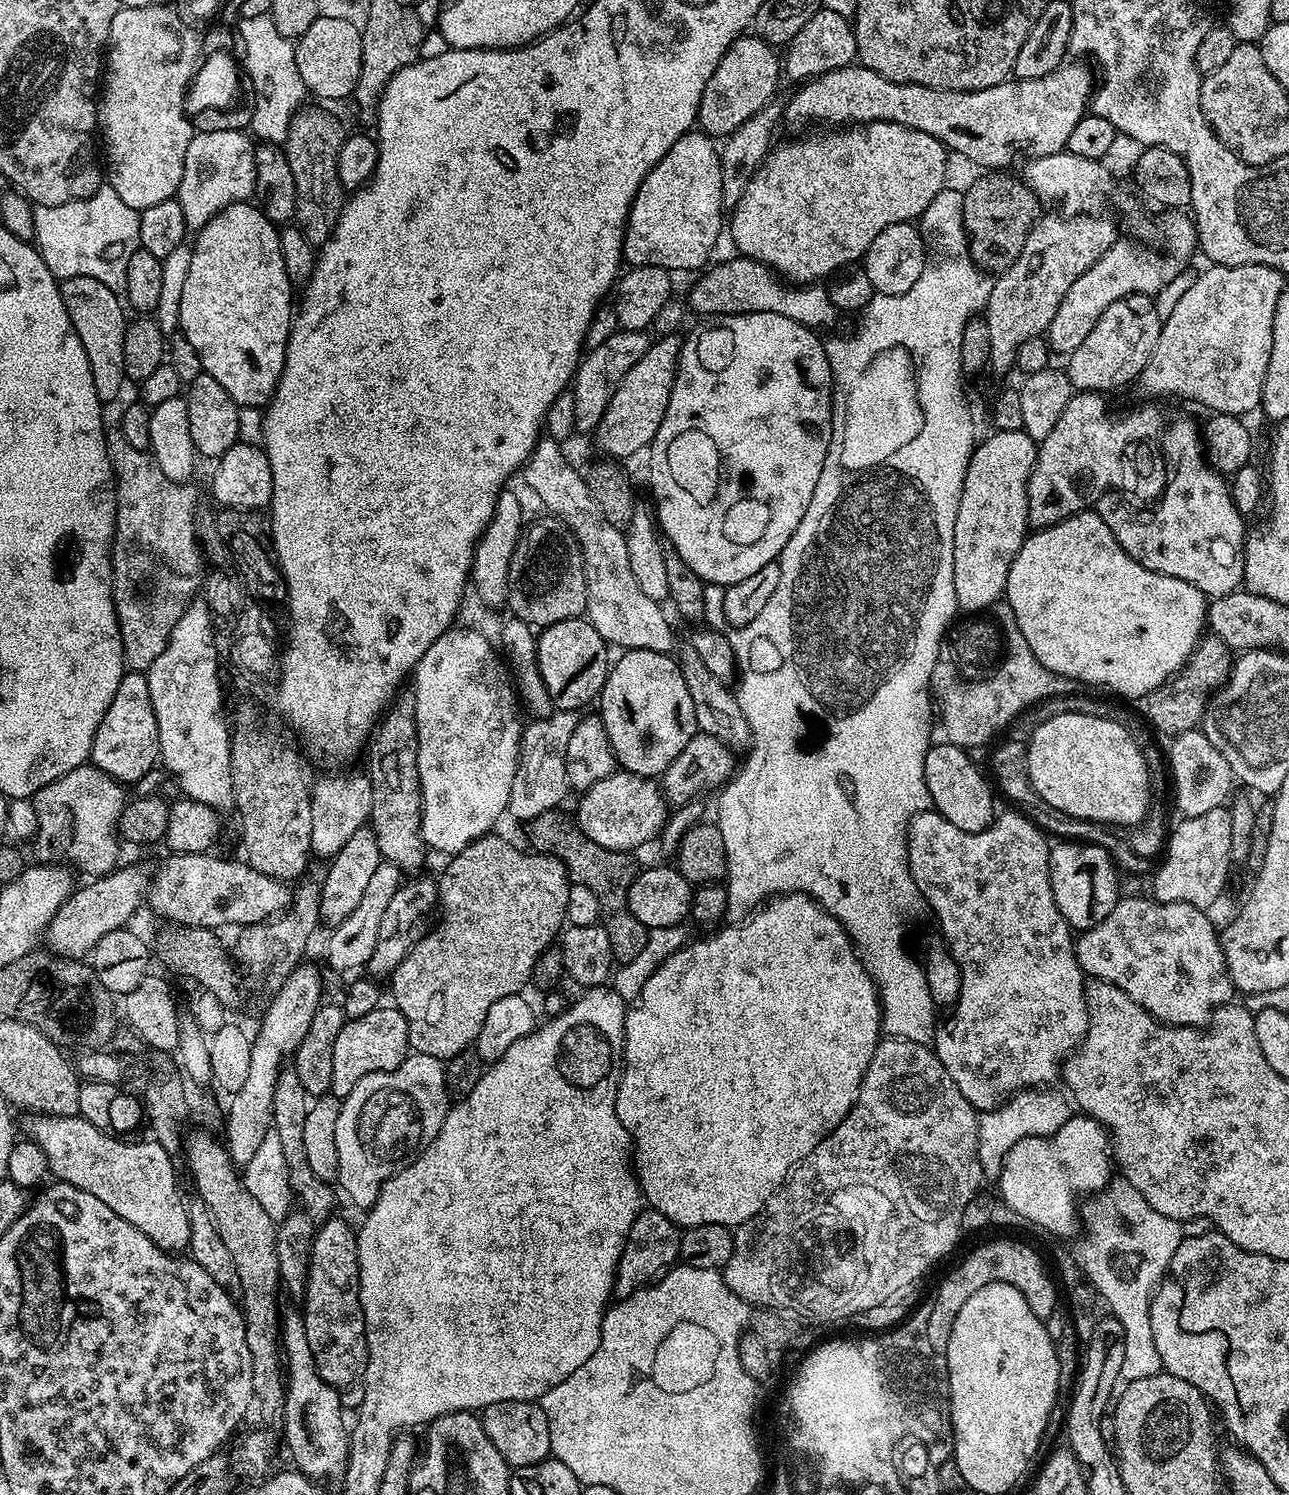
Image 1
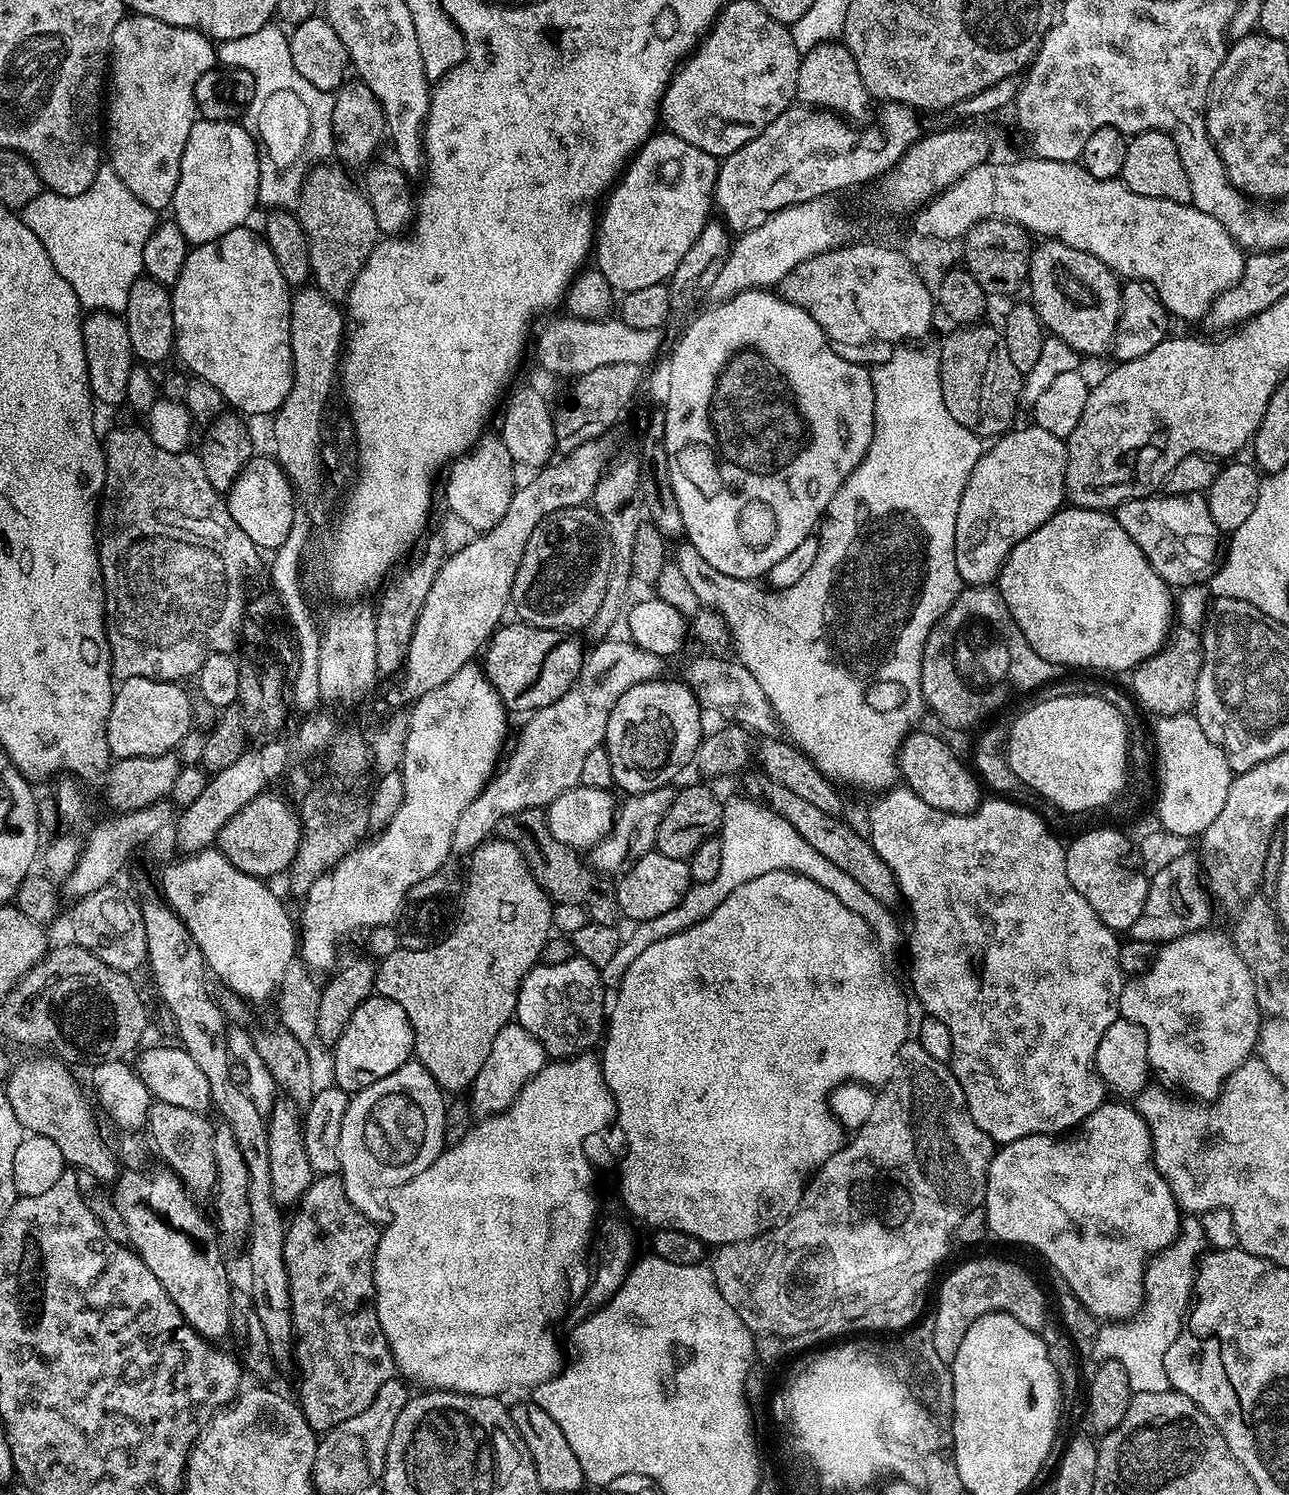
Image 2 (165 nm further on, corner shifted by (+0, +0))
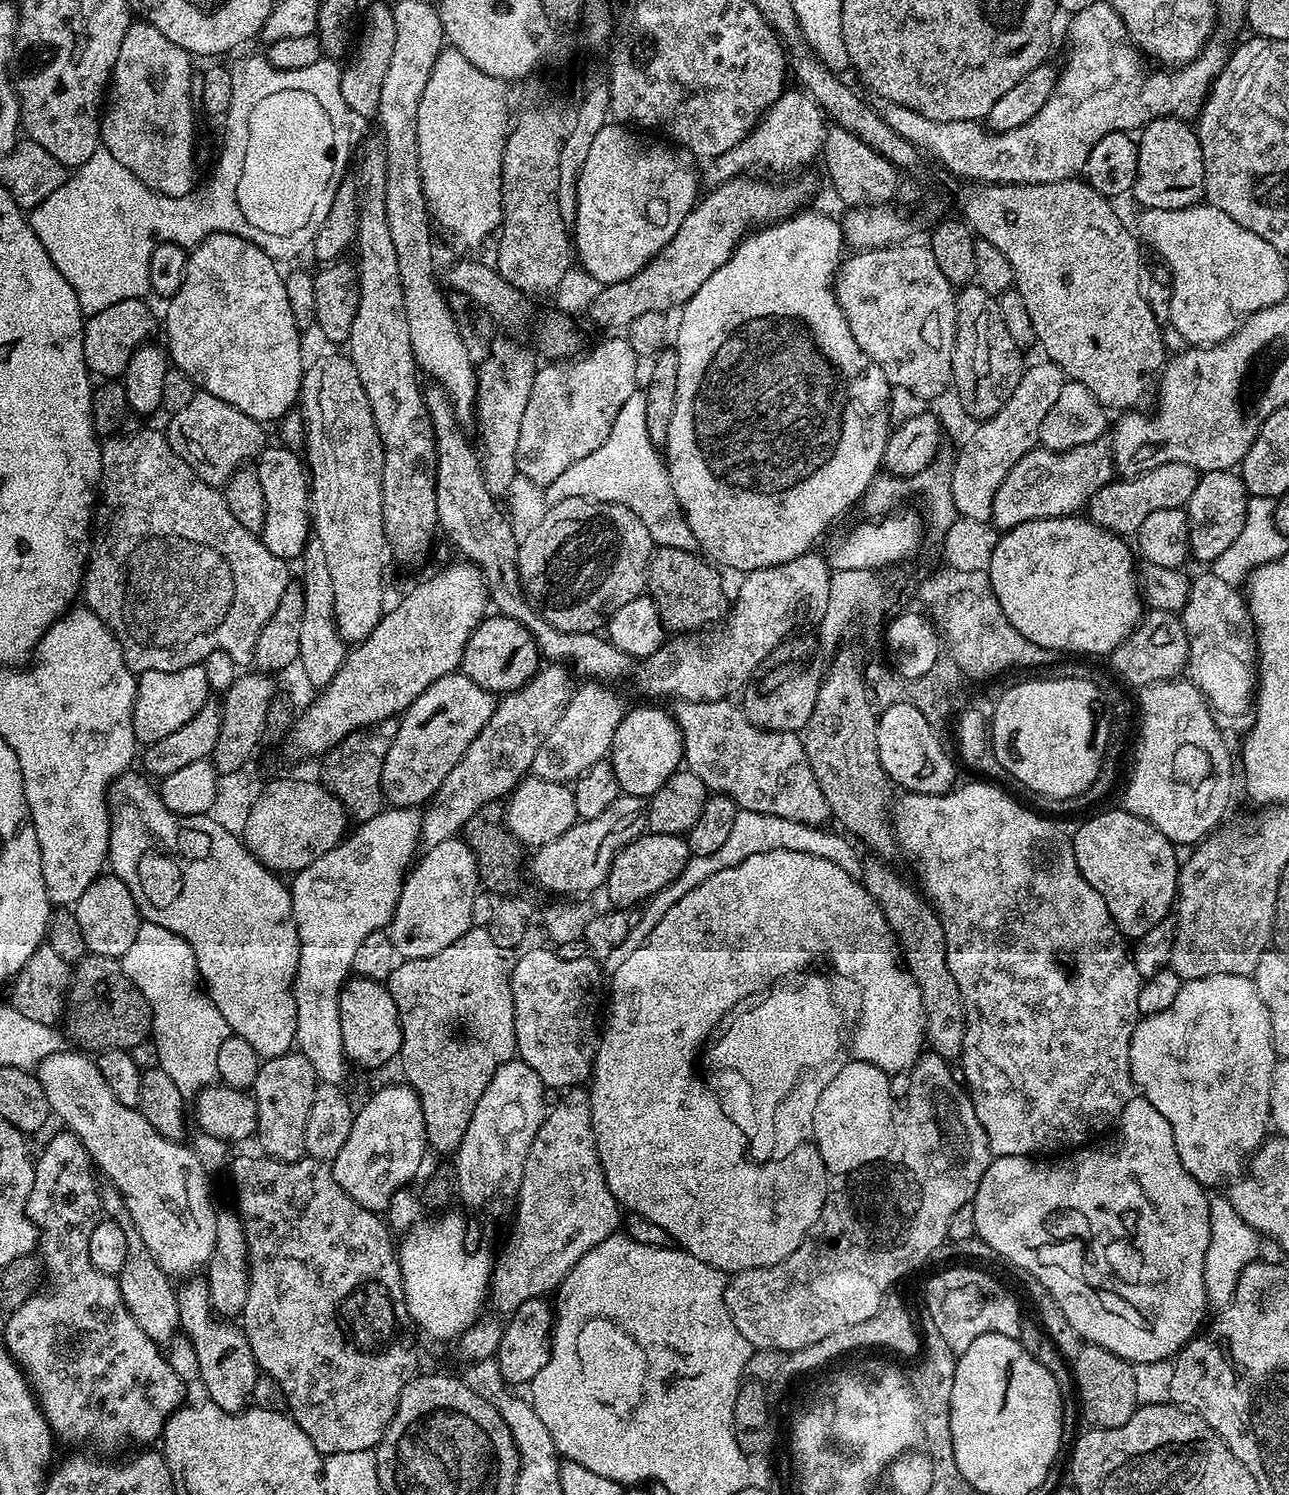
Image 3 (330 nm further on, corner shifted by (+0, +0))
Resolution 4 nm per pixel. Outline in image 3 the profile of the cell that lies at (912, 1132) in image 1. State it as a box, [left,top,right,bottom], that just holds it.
[724,1050,994,1354]

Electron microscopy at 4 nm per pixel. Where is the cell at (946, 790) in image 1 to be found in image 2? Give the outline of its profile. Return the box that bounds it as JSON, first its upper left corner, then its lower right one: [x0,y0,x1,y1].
[898,731,982,814]

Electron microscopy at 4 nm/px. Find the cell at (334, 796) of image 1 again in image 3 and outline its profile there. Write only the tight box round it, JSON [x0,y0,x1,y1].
[298,354,388,642]

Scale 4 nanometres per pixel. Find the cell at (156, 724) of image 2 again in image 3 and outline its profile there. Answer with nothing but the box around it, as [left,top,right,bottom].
[132,663,210,746]

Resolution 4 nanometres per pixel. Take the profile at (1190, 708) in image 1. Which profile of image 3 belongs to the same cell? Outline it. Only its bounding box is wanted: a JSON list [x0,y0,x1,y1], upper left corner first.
[1110,610,1188,690]

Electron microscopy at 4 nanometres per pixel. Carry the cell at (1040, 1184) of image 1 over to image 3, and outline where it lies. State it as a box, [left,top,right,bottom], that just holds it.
[970,1094,1212,1366]

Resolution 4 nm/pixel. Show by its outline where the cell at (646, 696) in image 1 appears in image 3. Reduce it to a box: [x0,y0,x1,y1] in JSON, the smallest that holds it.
[610,708,684,798]

